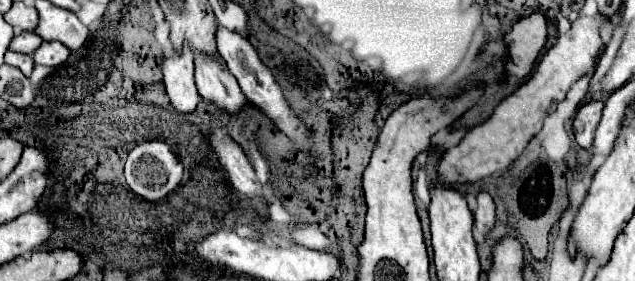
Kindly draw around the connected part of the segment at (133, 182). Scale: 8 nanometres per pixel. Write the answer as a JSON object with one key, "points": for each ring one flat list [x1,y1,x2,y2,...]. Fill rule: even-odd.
{"points":[[151,140,151,142,141,142,137,144,131,152,129,158,125,162,125,178,129,188,139,194,145,200,161,200,165,198,171,190,175,190,181,182,183,176,183,164,179,162,179,158,173,154,171,146,159,140]]}

